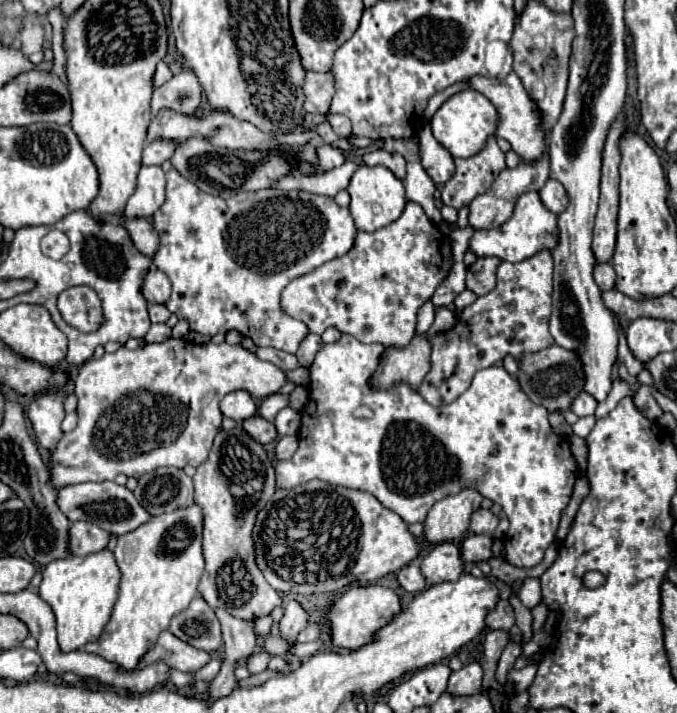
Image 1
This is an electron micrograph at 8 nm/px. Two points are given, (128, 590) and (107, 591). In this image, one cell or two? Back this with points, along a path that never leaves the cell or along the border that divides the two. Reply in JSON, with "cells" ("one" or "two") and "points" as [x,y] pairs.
{"cells":"two","points":[[83,649],[87,644],[96,642],[99,639],[107,622],[109,622],[114,603],[117,599],[121,571],[115,562],[113,553]]}

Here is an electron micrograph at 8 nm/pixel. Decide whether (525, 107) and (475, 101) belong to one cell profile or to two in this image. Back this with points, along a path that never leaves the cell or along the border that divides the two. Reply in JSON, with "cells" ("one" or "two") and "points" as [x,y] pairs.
{"cells":"two","points":[[470,89],[481,92],[483,96],[491,100],[495,108],[498,108],[499,127],[497,128],[496,135]]}

